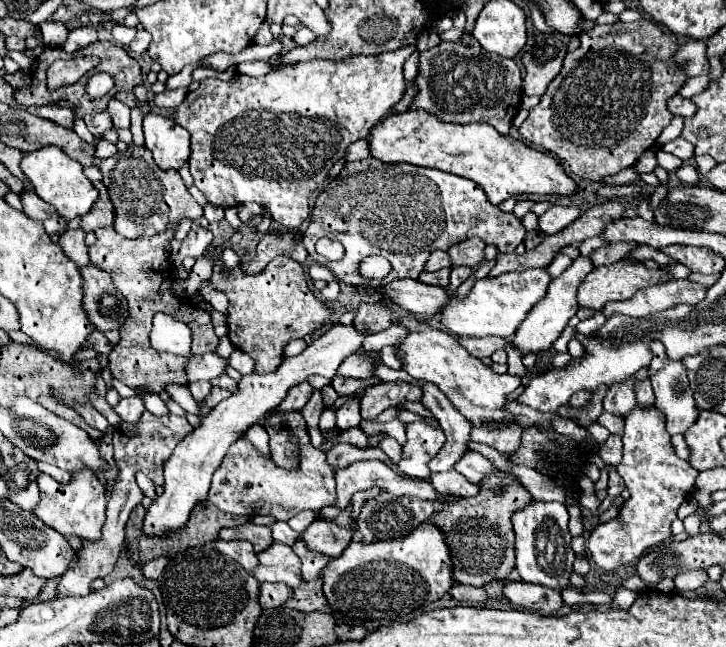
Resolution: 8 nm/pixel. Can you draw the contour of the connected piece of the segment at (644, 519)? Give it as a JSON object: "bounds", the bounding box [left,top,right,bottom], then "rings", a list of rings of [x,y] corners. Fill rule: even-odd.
{"bounds":[588,407,698,571],"rings":[[[636,407],[626,417],[622,443],[624,443],[624,457],[622,463],[616,467],[616,471],[620,473],[630,491],[630,497],[620,507],[620,519],[626,525],[618,525],[616,519],[610,523],[602,523],[592,531],[588,539],[590,557],[598,567],[606,571],[638,561],[650,547],[668,541],[672,537],[670,525],[676,519],[676,509],[690,493],[698,477],[698,471],[692,469],[688,461],[676,457],[670,445],[670,435],[662,425],[662,413],[658,413],[658,409],[654,407],[650,409]]]}

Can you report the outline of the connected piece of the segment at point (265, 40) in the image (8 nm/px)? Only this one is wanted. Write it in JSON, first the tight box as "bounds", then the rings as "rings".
{"bounds":[254,21,274,45],"rings":[[[264,21],[264,23],[260,25],[256,37],[254,37],[254,43],[258,43],[258,45],[270,45],[272,41],[274,41],[274,37],[272,37],[272,33],[270,33],[270,25],[268,25],[268,21]]]}

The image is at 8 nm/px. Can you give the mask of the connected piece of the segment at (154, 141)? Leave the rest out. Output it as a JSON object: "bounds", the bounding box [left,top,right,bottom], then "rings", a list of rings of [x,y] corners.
{"bounds":[144,113,190,169],"rings":[[[148,113],[144,117],[144,145],[152,151],[154,161],[160,169],[180,169],[186,159],[190,157],[190,133],[186,133],[184,127],[180,127],[176,121],[166,119],[162,115]]]}

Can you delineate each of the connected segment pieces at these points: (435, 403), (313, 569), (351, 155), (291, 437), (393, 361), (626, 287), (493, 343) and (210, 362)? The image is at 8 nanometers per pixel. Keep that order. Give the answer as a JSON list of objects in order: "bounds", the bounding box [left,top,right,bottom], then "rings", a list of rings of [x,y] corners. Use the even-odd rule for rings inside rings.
[{"bounds":[418,381,472,473],"rings":[[[418,381],[418,383],[424,389],[422,405],[432,411],[432,415],[438,419],[446,435],[446,445],[430,461],[430,469],[432,473],[450,471],[464,457],[464,453],[470,451],[468,443],[472,441],[470,439],[472,425],[458,413],[458,409],[448,401],[448,397],[436,385],[430,385],[428,381]]]},{"bounds":[294,539,330,581],"rings":[[[298,539],[294,543],[294,553],[300,557],[302,561],[302,579],[304,581],[312,581],[320,575],[320,571],[328,565],[330,557],[328,555],[322,555],[322,553],[316,553],[312,549],[308,549],[306,543],[302,543],[302,539]]]},{"bounds":[346,139,370,161],"rings":[[[360,139],[360,141],[354,141],[348,149],[346,149],[346,161],[362,161],[370,157],[370,151],[368,151],[368,139]]]},{"bounds":[264,411,310,471],"rings":[[[298,411],[276,413],[270,419],[266,419],[264,429],[270,435],[272,461],[276,465],[280,465],[282,469],[296,471],[300,467],[296,445],[310,443],[308,427],[306,427],[302,413],[298,413]]]},{"bounds":[380,347,402,369],"rings":[[[384,347],[382,353],[380,353],[380,357],[382,357],[382,363],[384,363],[384,365],[388,365],[388,367],[392,367],[392,369],[402,369],[402,361],[400,361],[400,357],[398,357],[396,347]]]},{"bounds":[578,261,672,309],"rings":[[[618,261],[614,265],[604,265],[604,267],[596,267],[584,281],[584,285],[580,285],[578,289],[578,303],[582,307],[590,307],[590,309],[604,309],[604,305],[608,301],[624,301],[636,295],[636,291],[644,289],[644,287],[652,287],[658,283],[668,283],[672,281],[672,273],[668,273],[666,269],[646,269],[642,263],[630,263],[630,261]]]},{"bounds":[460,337,514,359],"rings":[[[466,337],[466,339],[460,339],[460,343],[462,343],[462,345],[468,349],[468,353],[474,355],[476,359],[484,359],[484,357],[490,357],[494,351],[514,347],[510,341],[502,341],[500,337],[486,337],[486,339]]]},{"bounds":[186,351,228,383],"rings":[[[216,351],[198,355],[198,357],[190,357],[190,361],[186,365],[188,383],[218,379],[220,375],[226,373],[226,365],[228,365],[228,359],[220,357]]]}]

